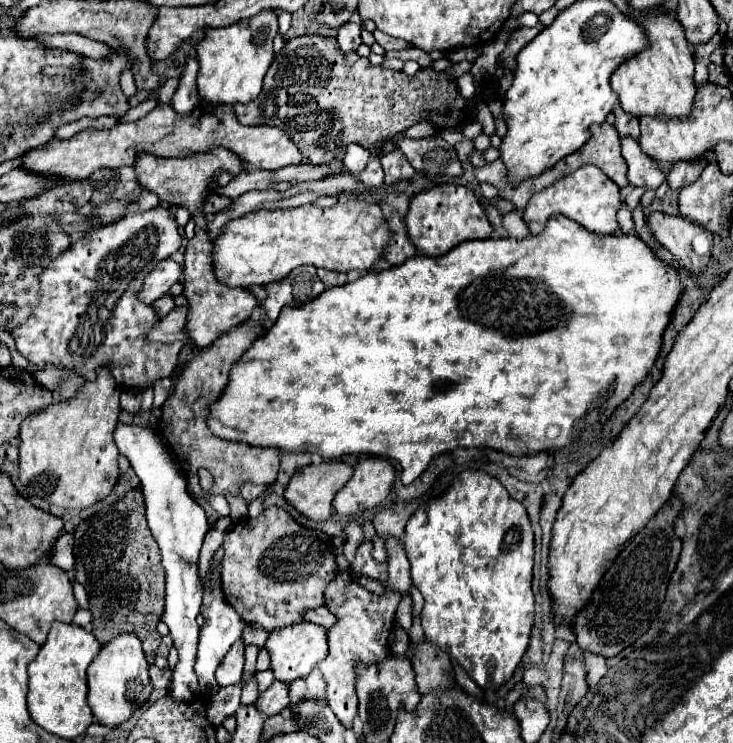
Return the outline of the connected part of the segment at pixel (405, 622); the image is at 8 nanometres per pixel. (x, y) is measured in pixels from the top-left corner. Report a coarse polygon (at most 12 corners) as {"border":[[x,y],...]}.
{"border":[[404,595],[396,619],[408,629],[412,625],[412,597]]}

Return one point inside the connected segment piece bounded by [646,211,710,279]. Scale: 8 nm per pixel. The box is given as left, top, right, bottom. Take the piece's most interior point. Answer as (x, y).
(675, 232)

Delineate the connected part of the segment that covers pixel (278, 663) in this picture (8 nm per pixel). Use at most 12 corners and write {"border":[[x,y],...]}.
{"border":[[276,629],[264,649],[276,681],[306,677],[328,655],[326,629]]}

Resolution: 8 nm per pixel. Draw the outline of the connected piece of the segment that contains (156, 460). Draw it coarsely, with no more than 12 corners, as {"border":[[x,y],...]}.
{"border":[[118,425],[166,571],[162,621],[178,663],[168,695],[194,701],[204,509],[154,429]]}

